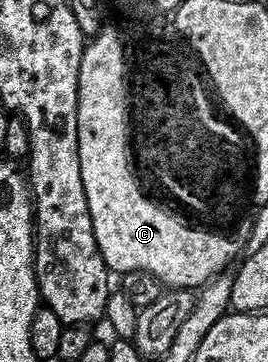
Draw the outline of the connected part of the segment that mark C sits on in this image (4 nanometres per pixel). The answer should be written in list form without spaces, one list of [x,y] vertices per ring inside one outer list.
[[[97,33],[84,46],[82,63],[78,71],[78,159],[82,167],[82,187],[86,187],[86,203],[90,207],[90,219],[94,223],[94,239],[98,239],[98,251],[102,251],[102,259],[107,263],[109,270],[113,274],[123,275],[130,271],[146,271],[153,273],[159,279],[161,286],[174,289],[195,290],[197,287],[205,285],[210,278],[217,273],[223,273],[229,268],[228,264],[236,257],[236,252],[242,249],[242,243],[247,242],[251,224],[246,224],[236,232],[235,235],[225,235],[214,233],[211,229],[198,229],[194,225],[188,225],[180,220],[173,211],[162,211],[162,207],[149,194],[143,193],[132,181],[132,173],[128,173],[128,145],[124,145],[124,69],[120,69],[120,41],[116,41],[116,33]]]

